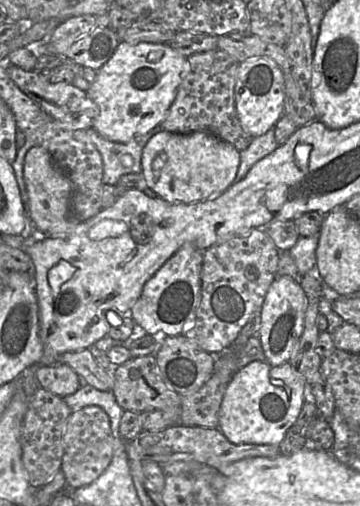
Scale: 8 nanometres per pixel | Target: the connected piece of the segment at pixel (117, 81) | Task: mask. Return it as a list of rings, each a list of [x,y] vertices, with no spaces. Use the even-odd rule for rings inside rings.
[[[120,41],[112,57],[97,70],[94,81],[86,91],[98,108],[98,115],[92,129],[103,138],[117,143],[130,142],[144,135],[166,118],[182,81],[182,72],[186,57],[175,51],[167,43],[139,42],[130,44]]]

